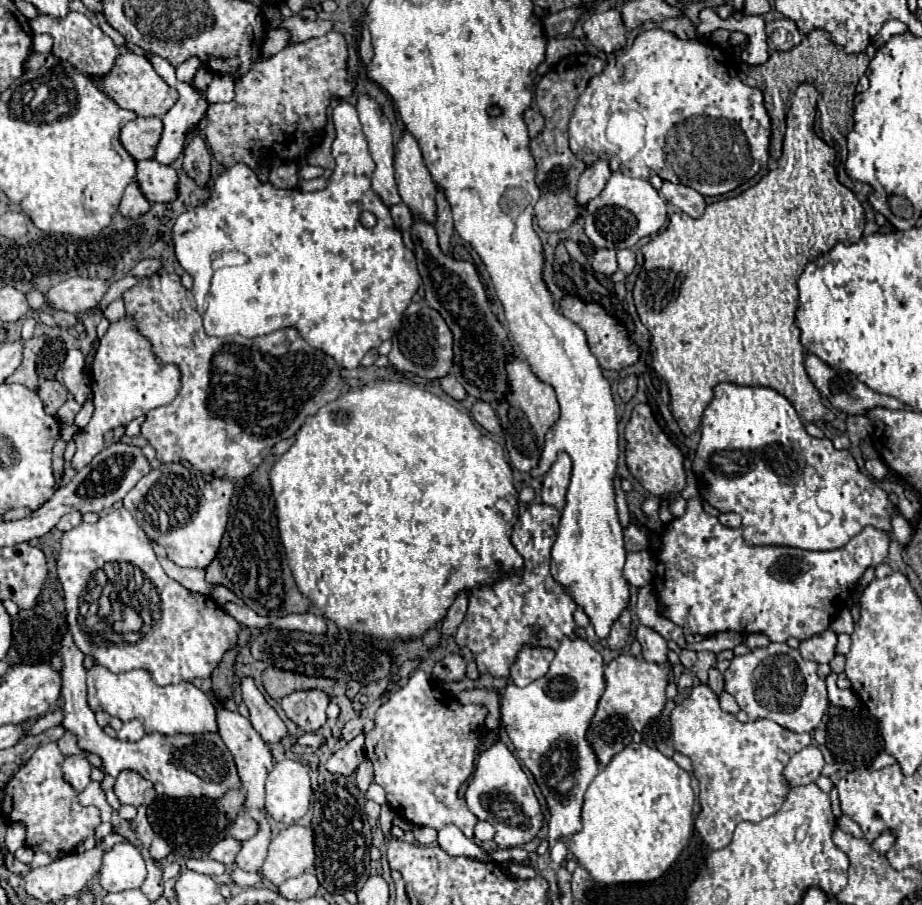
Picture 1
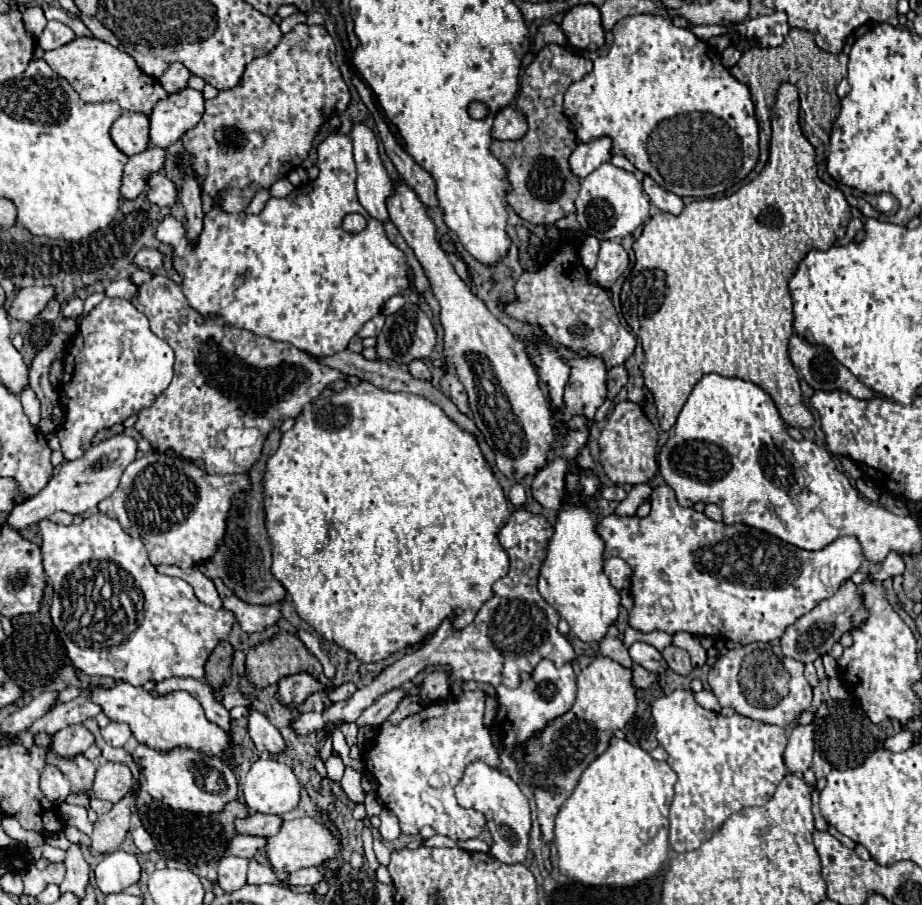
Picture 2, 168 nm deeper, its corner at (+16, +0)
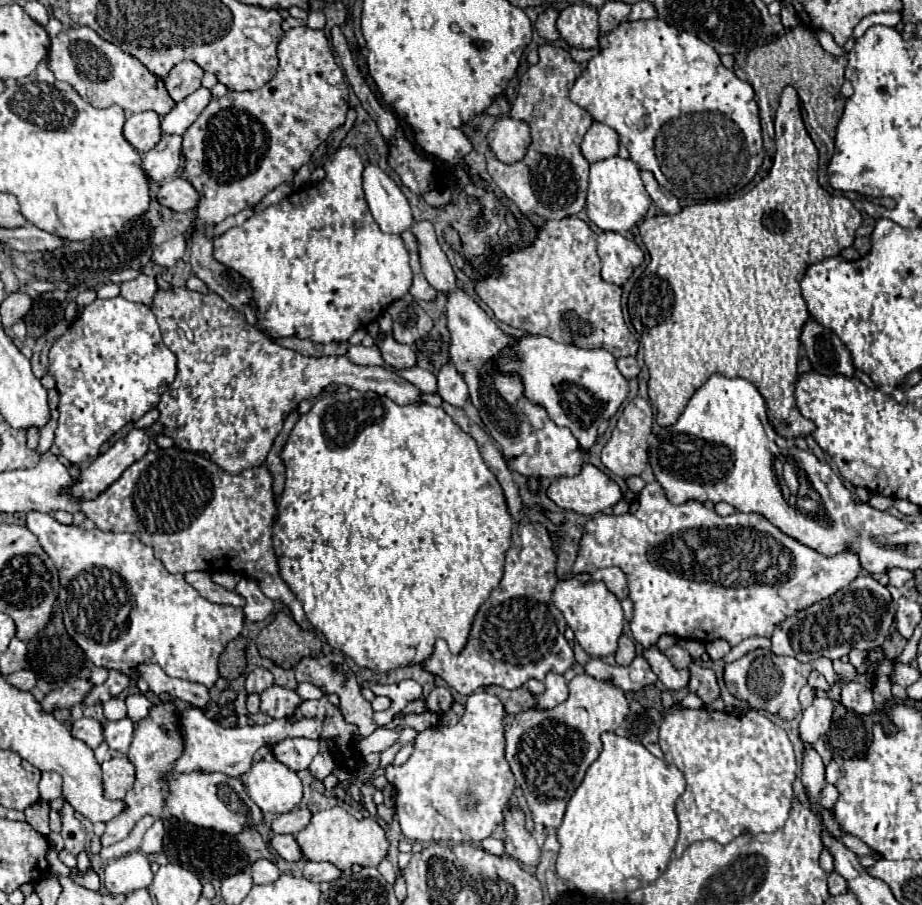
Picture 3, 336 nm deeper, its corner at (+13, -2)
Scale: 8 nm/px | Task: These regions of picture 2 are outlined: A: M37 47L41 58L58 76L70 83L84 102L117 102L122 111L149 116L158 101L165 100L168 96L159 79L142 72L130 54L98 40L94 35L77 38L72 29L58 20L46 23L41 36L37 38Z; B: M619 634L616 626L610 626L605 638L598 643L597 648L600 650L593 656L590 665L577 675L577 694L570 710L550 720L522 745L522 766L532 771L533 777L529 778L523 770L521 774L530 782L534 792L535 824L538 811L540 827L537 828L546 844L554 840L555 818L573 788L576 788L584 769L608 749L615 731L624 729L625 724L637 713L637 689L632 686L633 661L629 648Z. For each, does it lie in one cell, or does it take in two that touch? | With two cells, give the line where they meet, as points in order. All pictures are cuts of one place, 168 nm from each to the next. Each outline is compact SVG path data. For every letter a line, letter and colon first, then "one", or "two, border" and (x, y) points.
A: two, border (76, 37), (70, 42), (54, 49), (41, 52)
B: two, border (597, 654), (605, 655), (631, 669)

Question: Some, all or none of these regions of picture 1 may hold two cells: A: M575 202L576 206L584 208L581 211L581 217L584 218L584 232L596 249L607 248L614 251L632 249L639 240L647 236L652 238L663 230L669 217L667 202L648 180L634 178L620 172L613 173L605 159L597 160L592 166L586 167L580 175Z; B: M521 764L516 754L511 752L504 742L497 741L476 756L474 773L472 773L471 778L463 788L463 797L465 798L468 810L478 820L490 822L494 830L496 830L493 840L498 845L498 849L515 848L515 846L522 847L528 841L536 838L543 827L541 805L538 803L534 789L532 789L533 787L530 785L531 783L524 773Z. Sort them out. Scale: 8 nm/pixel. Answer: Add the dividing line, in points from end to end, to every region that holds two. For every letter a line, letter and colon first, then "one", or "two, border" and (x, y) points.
A: two, border (613, 173), (607, 178), (605, 186), (584, 208)
B: one

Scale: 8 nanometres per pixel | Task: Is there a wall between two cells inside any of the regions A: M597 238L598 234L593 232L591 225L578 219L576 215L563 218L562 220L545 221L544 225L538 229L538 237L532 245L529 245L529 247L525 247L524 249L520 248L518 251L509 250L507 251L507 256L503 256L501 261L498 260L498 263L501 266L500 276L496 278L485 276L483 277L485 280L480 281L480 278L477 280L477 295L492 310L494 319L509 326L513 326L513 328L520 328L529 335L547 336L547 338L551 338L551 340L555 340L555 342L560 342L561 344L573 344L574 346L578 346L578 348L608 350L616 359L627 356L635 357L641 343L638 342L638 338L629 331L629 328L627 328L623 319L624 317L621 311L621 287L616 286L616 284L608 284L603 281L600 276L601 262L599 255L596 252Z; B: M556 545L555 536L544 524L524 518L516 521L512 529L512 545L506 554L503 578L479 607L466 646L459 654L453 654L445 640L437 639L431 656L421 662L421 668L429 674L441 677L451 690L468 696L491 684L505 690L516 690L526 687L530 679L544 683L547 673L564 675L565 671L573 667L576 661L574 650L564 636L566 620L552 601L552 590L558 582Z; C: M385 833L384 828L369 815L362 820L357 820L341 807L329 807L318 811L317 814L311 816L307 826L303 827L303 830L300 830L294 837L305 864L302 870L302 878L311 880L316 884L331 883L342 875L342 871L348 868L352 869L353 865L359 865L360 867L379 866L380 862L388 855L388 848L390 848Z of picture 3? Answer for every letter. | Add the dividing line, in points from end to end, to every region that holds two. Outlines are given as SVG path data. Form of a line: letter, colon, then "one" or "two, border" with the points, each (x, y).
A: one
B: one
C: two, border (304, 861), (328, 861), (341, 871)

